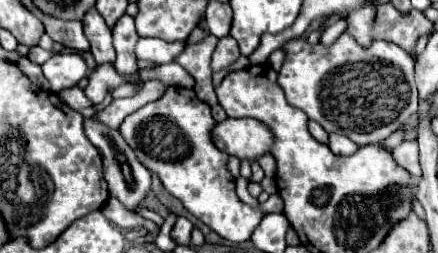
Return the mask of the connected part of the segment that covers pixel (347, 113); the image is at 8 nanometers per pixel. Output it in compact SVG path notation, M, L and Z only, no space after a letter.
M342 33L332 45L310 45L304 37L290 39L282 45L286 57L282 69L278 71L278 85L284 89L290 105L302 109L308 119L320 123L328 133L340 133L352 139L356 145L376 145L388 135L400 129L408 117L418 111L416 83L414 83L414 59L390 41L372 41L372 45L362 47L350 33Z

